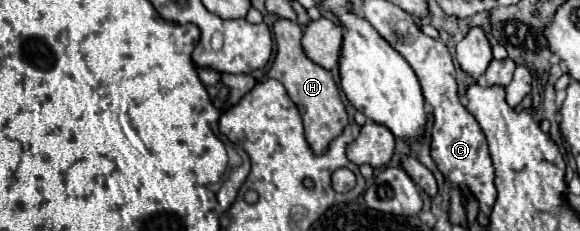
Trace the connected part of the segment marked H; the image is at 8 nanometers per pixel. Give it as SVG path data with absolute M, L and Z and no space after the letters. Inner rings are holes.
M278 19L274 23L274 37L276 37L276 57L274 63L268 71L270 79L276 79L284 85L284 89L288 91L290 99L296 103L296 107L300 109L302 121L304 121L304 129L306 129L306 141L310 143L310 149L314 151L314 155L322 155L330 141L336 139L342 129L348 125L348 115L346 115L345 106L340 99L340 91L334 83L334 77L330 71L326 71L324 67L312 63L300 45L302 39L302 27L294 21L288 19Z

